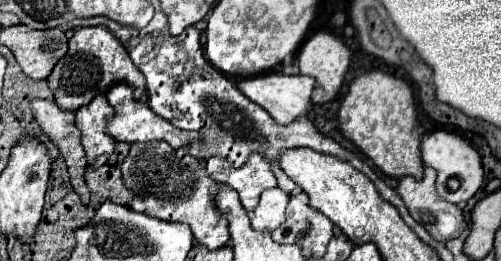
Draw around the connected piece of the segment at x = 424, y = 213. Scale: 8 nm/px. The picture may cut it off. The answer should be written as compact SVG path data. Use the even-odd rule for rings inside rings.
M427 168L425 174L423 174L423 180L413 180L411 176L403 176L397 184L397 194L401 196L401 200L405 202L409 214L413 216L415 222L419 222L435 240L439 242L447 242L451 238L457 238L463 230L465 230L465 218L463 218L463 212L457 204L449 204L445 200L441 200L435 192L435 178L437 174Z

